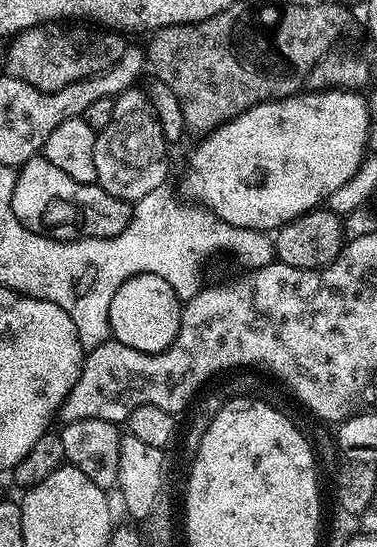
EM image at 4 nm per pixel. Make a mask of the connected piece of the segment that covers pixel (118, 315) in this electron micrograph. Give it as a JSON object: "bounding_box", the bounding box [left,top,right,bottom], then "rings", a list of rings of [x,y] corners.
{"bounding_box":[109,274,182,352],"rings":[[[136,274],[122,282],[109,305],[111,336],[118,343],[138,352],[162,352],[178,335],[182,320],[182,300],[176,294],[173,282],[156,274]]]}

